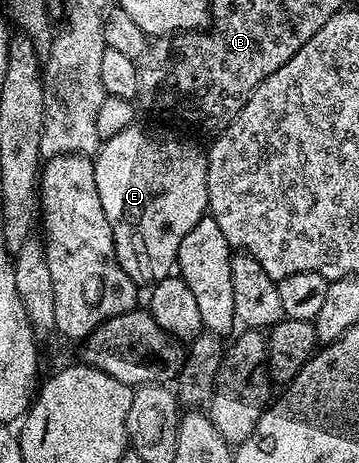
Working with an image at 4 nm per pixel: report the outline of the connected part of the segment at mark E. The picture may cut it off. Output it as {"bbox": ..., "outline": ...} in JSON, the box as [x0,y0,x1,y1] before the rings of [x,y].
{"bbox":[94,126,208,286],"outline":[[[133,126],[122,130],[122,134],[114,134],[114,138],[103,141],[94,156],[94,182],[98,182],[98,198],[102,198],[102,210],[106,214],[106,222],[110,222],[110,230],[114,234],[114,250],[122,270],[130,274],[130,278],[138,286],[151,286],[162,278],[170,275],[176,268],[176,255],[178,246],[182,246],[182,238],[198,226],[198,222],[206,215],[208,207],[208,158],[205,149],[199,148],[196,144],[191,144],[188,140],[175,140],[172,136],[167,136],[164,132],[147,132],[141,126]]]}

